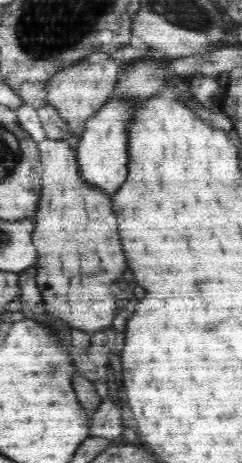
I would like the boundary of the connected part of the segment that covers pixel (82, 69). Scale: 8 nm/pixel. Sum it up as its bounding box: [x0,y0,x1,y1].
[47,51,119,140]

